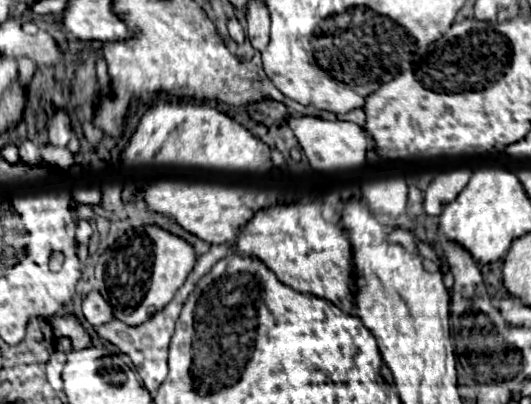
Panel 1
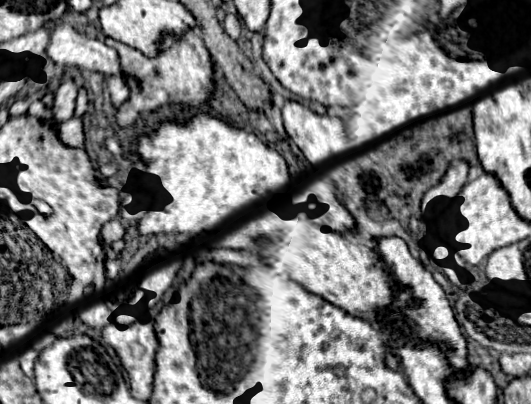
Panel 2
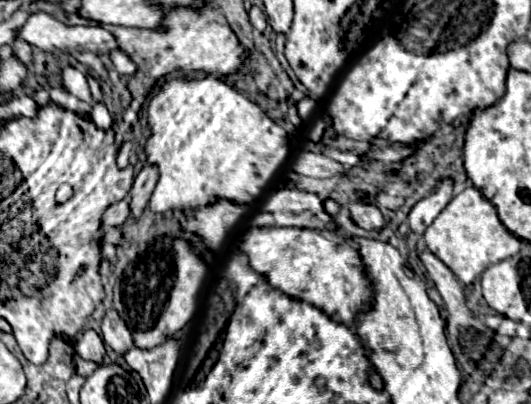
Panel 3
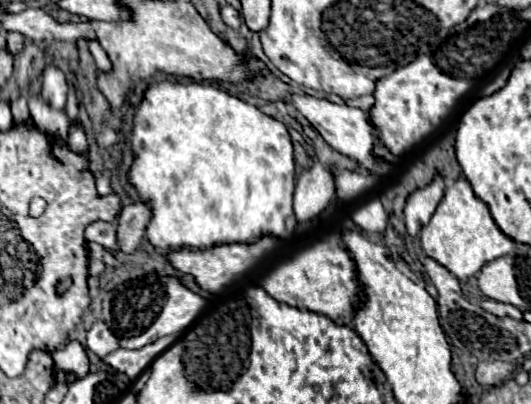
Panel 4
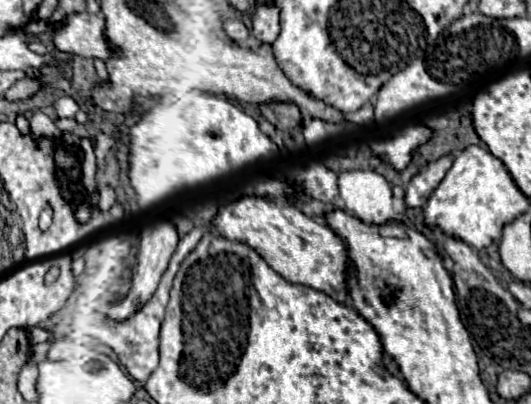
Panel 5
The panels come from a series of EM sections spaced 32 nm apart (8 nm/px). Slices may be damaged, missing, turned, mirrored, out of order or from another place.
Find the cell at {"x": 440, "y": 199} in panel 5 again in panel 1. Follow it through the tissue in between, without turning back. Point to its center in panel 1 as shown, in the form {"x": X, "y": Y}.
{"x": 494, "y": 211}

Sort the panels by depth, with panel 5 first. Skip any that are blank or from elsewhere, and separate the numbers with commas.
5, 1, 4, 3, 2

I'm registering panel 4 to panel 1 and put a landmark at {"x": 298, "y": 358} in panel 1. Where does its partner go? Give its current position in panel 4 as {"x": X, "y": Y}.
{"x": 290, "y": 377}

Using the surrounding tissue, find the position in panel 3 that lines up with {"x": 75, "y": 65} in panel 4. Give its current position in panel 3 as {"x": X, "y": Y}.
{"x": 92, "y": 68}

